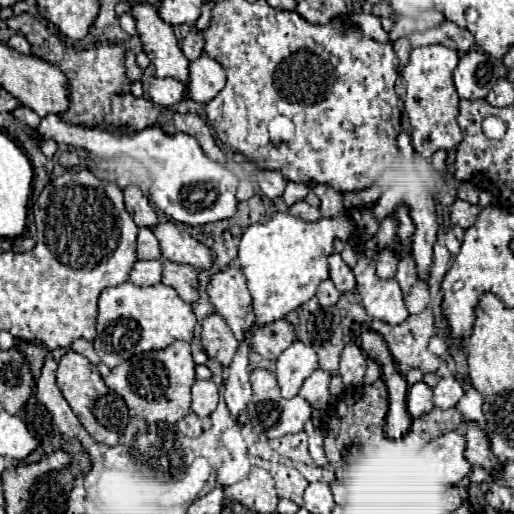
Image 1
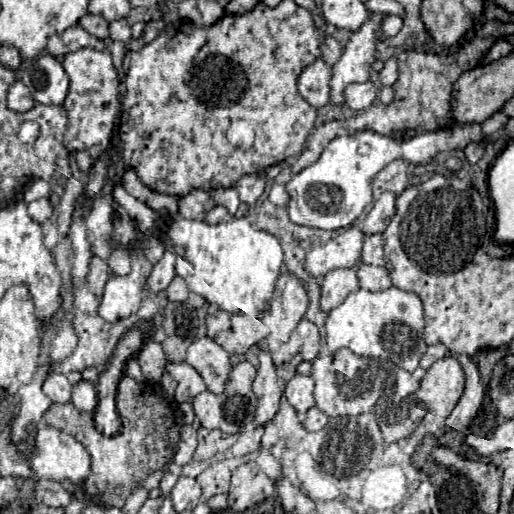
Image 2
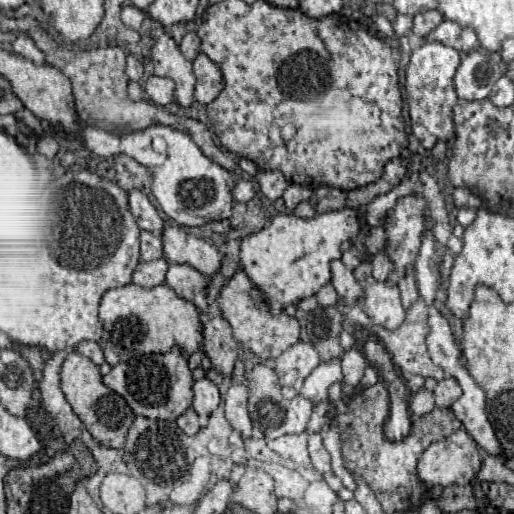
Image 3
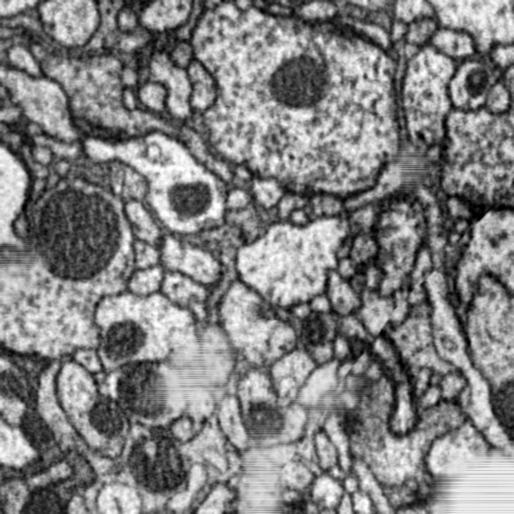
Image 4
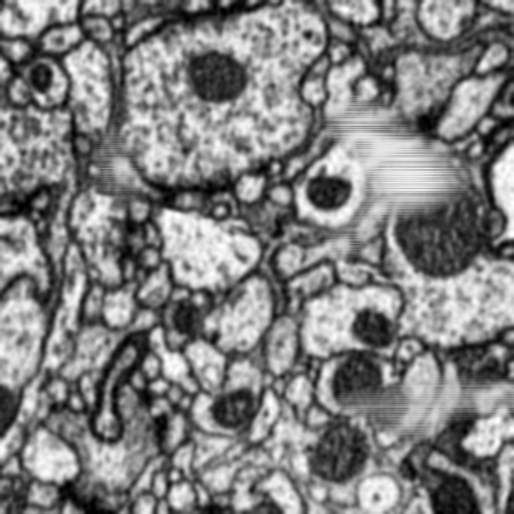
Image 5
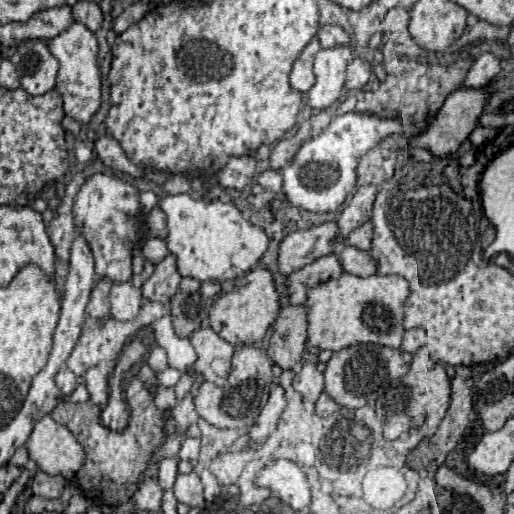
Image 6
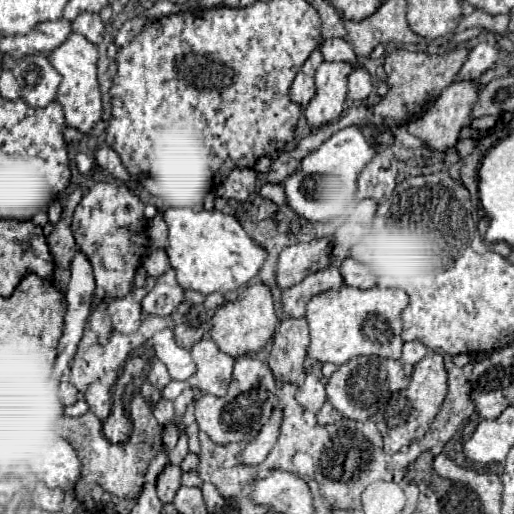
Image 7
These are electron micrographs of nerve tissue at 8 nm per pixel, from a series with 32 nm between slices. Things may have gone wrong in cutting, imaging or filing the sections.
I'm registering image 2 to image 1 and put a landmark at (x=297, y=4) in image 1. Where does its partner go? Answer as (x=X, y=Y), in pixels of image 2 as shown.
(x=225, y=9)

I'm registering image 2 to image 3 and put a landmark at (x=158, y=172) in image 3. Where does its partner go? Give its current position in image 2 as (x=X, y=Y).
(x=364, y=177)

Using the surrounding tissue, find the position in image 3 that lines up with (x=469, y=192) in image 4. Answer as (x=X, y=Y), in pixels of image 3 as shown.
(x=474, y=184)

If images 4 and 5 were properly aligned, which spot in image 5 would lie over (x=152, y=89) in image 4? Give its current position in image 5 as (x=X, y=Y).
(x=365, y=84)

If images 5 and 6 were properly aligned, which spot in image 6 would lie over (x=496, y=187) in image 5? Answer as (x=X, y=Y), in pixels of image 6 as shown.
(x=488, y=196)

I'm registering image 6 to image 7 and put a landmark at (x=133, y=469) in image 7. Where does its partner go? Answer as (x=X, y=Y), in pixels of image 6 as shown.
(x=132, y=457)

